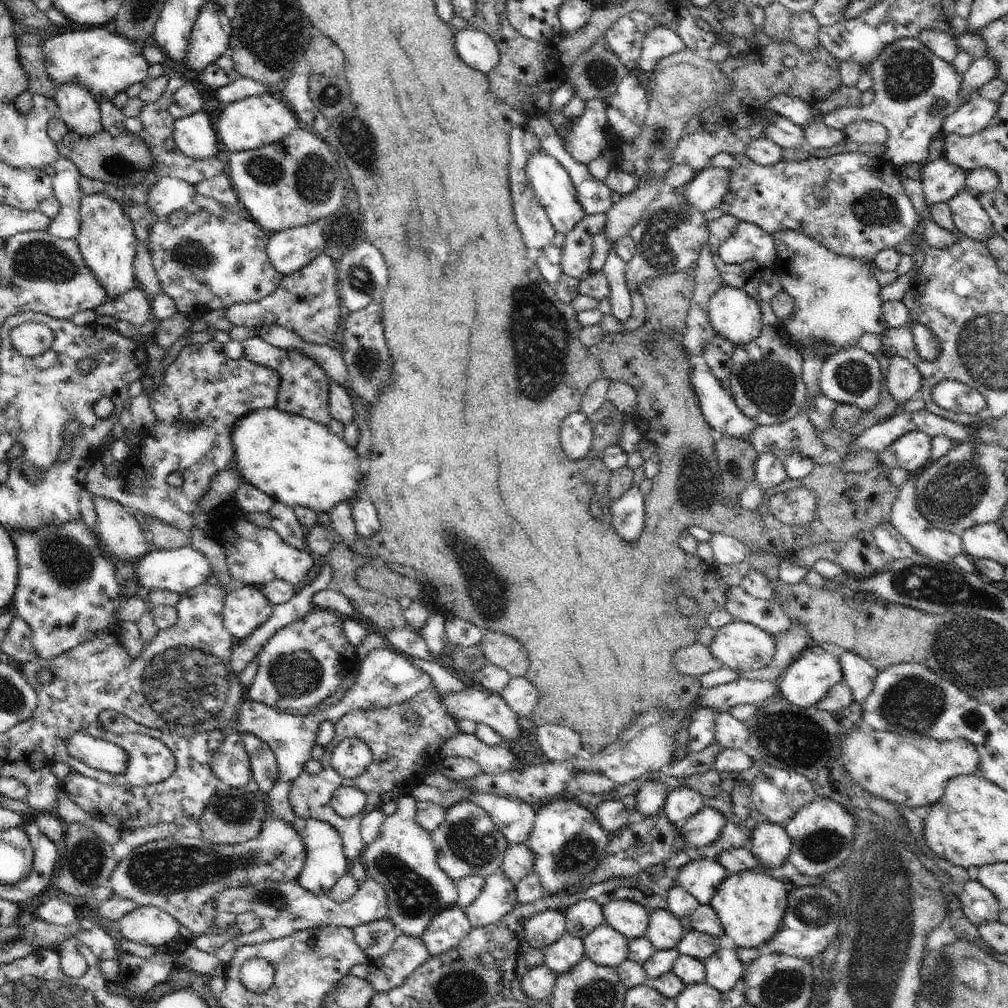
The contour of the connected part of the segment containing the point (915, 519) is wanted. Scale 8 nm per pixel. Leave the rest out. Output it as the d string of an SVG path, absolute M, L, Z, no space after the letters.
M921 469L918 473L912 474L910 478L903 484L898 498L895 500L891 510L890 524L912 545L912 548L920 555L928 557L933 561L946 564L955 564L955 558L960 555L966 555L964 543L958 535L938 530L932 526L922 514L918 512L918 497L916 497L915 482L925 469Z

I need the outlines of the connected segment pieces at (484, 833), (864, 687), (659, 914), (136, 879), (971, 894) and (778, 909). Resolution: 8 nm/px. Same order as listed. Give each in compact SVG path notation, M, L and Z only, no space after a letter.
M464 799L447 809L444 822L431 832L431 837L437 848L437 865L455 883L468 875L487 877L500 871L504 853L512 846L481 806Z
M838 651L844 673L844 682L852 689L853 700L864 703L875 687L875 678L879 673L867 660L851 652Z
M658 909L649 914L649 925L645 937L659 950L676 949L685 930L668 909Z
M268 813L260 834L256 838L239 842L237 845L208 842L197 830L190 830L187 835L178 836L172 840L162 839L151 843L147 842L134 849L117 864L112 871L110 882L112 882L114 896L133 900L139 907L148 905L169 912L182 926L186 926L192 932L195 939L204 935L204 932L215 923L217 894L223 893L224 890L231 887L255 885L261 880L276 881L277 883L296 881L305 865L306 857L305 844L300 835L292 826L284 822L283 818L279 819L272 813Z
M968 881L959 896L962 913L974 926L999 921L1001 909L996 896L977 881Z
M760 869L740 870L739 874L734 872L724 878L708 904L716 912L725 935L732 938L736 947L757 948L778 932L786 914L790 889L787 881L775 880Z

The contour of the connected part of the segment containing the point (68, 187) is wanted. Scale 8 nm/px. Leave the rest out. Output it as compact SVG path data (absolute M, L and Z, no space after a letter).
M59 157L53 168L53 196L59 201L60 209L46 232L60 240L76 239L80 229L79 207L84 198L79 184L82 174L68 158Z

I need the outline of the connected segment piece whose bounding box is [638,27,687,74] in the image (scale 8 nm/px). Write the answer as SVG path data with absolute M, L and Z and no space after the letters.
M657 27L643 41L643 52L638 69L654 74L664 58L679 54L686 48L684 42L671 29Z

